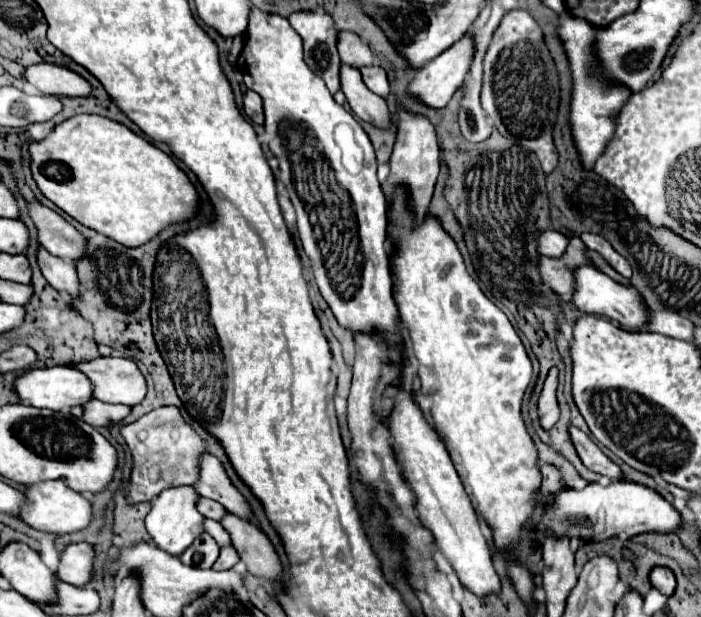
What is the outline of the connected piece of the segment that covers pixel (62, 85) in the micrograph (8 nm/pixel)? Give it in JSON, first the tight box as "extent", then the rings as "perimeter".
{"extent":[23,64,91,96],"perimeter":[[[33,64],[25,68],[23,78],[45,96],[87,96],[91,92],[85,78],[55,64]]]}

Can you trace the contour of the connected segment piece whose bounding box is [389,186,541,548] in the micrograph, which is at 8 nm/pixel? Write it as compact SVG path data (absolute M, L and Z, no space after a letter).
M401 186L395 192L389 214L389 242L399 244L393 246L393 298L401 320L407 322L411 330L413 350L419 360L421 390L431 398L431 414L435 426L443 432L449 446L461 458L457 472L463 484L471 490L477 512L483 518L487 530L493 532L493 542L499 548L507 548L517 540L519 532L525 528L529 516L533 514L535 496L541 486L537 450L521 418L523 392L533 374L531 360L509 318L481 292L479 284L467 274L457 244L443 230L441 222L427 214L421 228L415 228L409 202Z

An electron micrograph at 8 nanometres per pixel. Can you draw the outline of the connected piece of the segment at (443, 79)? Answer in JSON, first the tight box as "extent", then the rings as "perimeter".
{"extent":[407,36,473,108],"perimeter":[[[463,36],[463,40],[459,40],[457,44],[453,44],[449,50],[445,50],[443,54],[439,54],[435,60],[431,60],[429,64],[425,64],[417,76],[409,82],[407,86],[407,92],[419,100],[421,104],[425,104],[427,108],[443,108],[451,96],[455,94],[457,88],[461,88],[467,72],[469,72],[469,64],[471,64],[471,58],[473,58],[473,44],[471,44],[471,36]]]}

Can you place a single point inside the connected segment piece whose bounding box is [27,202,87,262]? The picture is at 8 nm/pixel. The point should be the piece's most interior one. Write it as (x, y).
(57, 235)

